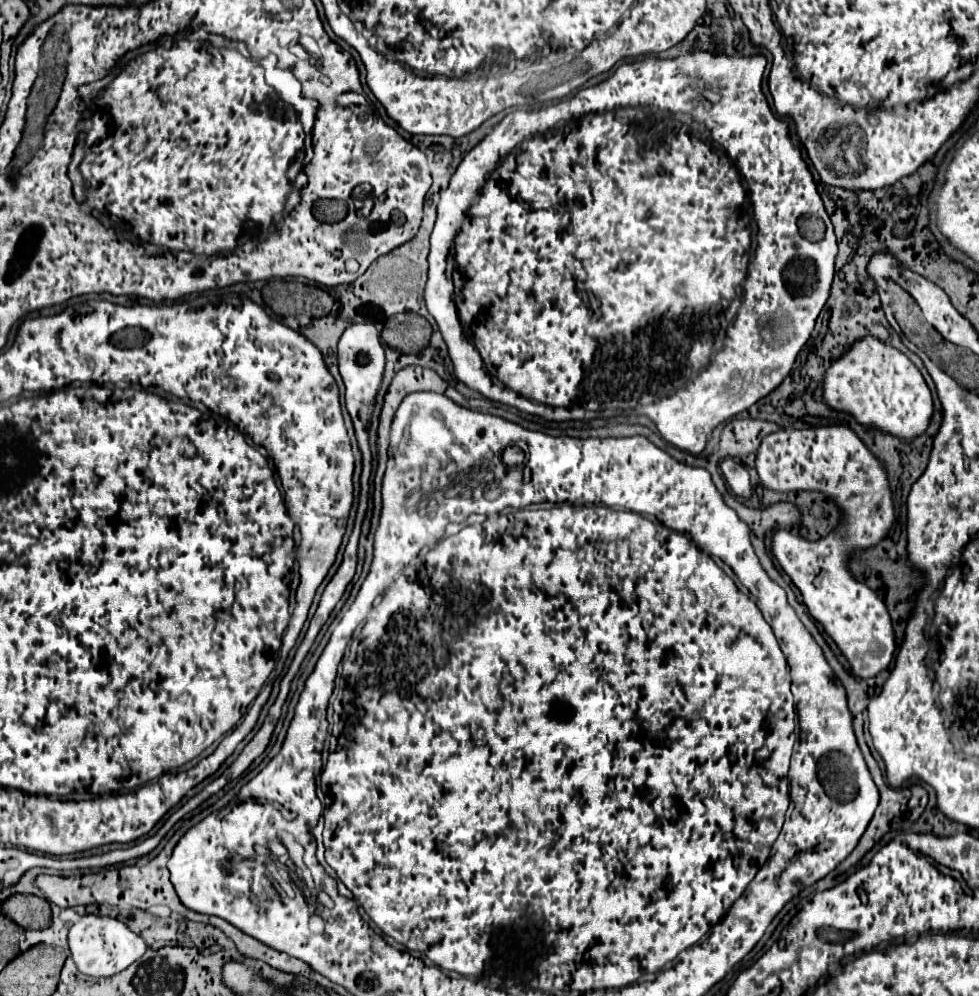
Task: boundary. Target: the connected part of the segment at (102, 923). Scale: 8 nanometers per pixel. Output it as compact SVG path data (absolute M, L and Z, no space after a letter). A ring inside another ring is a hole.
M85 914L79 921L72 924L72 928L68 932L68 945L69 957L76 962L78 970L82 974L96 976L96 978L104 978L104 976L122 972L134 960L138 960L146 950L144 940L140 936L136 936L122 920L96 914Z

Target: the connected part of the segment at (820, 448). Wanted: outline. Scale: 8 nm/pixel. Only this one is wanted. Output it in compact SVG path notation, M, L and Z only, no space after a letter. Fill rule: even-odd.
M816 426L806 430L778 430L764 436L756 452L756 472L761 484L768 489L779 492L803 490L824 492L840 508L842 518L836 530L832 530L826 538L818 542L798 540L798 536L794 536L792 532L776 530L772 538L772 554L802 592L802 600L810 616L824 626L826 634L838 644L842 654L848 658L852 672L860 678L870 678L876 676L880 670L886 670L896 648L890 614L886 610L886 604L874 594L874 590L854 580L852 572L848 570L848 558L852 552L878 546L894 526L894 502L892 502L892 492L888 490L888 474L884 474L884 466L880 466L880 460L872 456L872 452L864 446L864 442L856 436L852 428Z

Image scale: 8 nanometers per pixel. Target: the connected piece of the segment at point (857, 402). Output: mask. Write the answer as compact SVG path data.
M866 336L858 340L842 358L832 362L832 366L828 368L824 376L824 400L834 410L850 412L864 426L876 426L884 432L896 434L906 440L912 440L914 436L922 434L932 416L932 396L918 368L900 350L888 344L882 344L874 336Z

